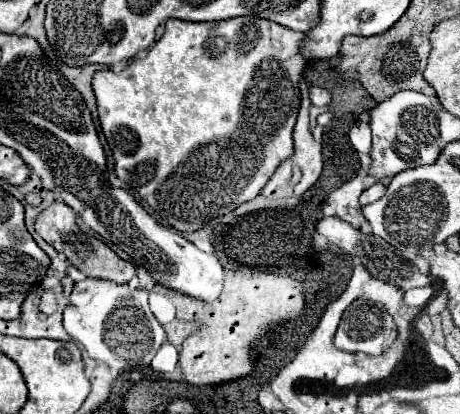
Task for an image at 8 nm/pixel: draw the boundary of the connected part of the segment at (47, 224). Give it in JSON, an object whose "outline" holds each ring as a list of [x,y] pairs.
{"outline":[[[61,199],[53,201],[45,211],[39,213],[35,221],[35,231],[59,253],[63,253],[73,265],[77,265],[87,277],[97,277],[97,279],[109,279],[115,283],[127,283],[135,275],[135,267],[127,261],[123,261],[111,247],[107,247],[103,241],[95,239],[93,235],[87,235],[79,229],[77,225],[77,213],[63,203]]]}

